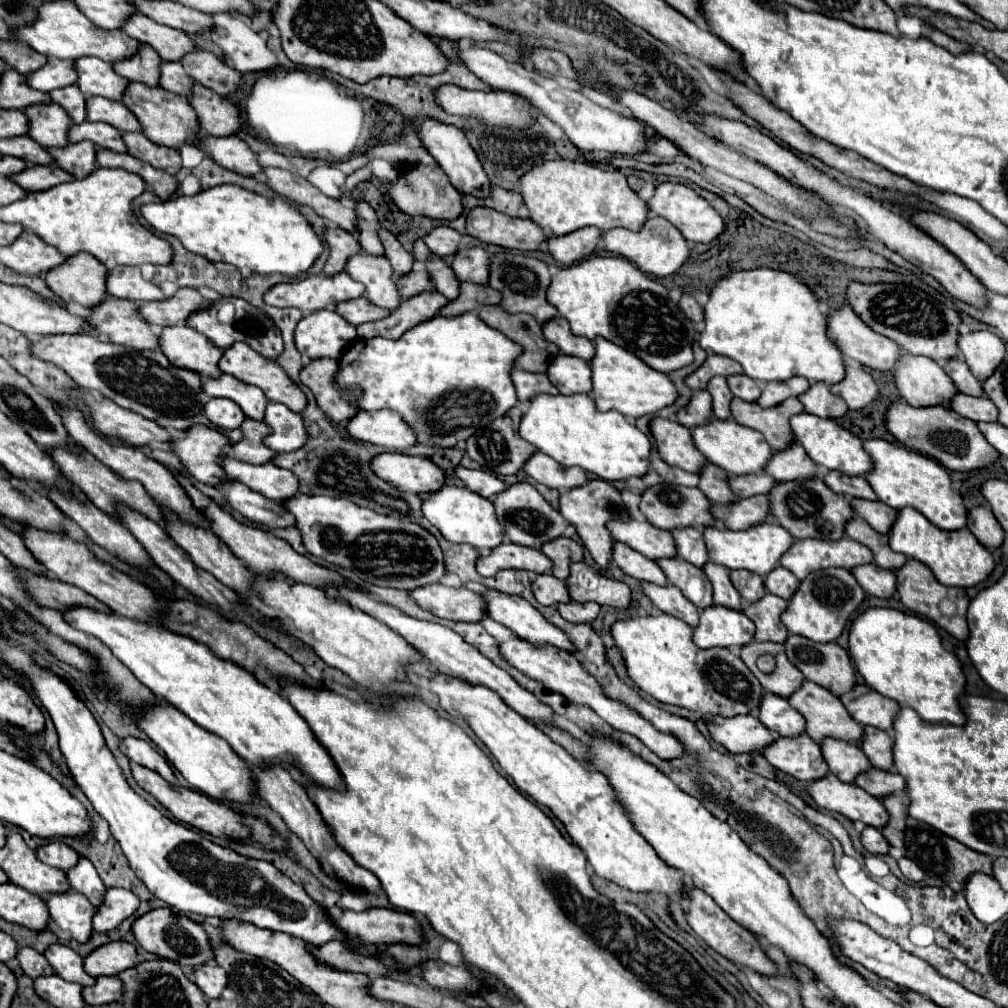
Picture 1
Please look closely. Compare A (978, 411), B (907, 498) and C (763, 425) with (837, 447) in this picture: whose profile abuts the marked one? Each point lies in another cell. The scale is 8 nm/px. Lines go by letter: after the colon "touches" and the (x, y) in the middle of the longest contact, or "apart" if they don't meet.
A: apart
B: touches (868, 455)
C: touches (789, 423)

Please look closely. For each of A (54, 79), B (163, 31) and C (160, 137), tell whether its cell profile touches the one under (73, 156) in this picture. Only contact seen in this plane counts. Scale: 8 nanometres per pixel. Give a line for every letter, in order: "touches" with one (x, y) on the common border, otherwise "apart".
A: apart
B: apart
C: apart

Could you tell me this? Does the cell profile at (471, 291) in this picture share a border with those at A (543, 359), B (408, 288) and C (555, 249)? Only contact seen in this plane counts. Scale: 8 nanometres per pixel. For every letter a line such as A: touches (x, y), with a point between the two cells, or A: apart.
A: touches (487, 304)
B: apart
C: apart

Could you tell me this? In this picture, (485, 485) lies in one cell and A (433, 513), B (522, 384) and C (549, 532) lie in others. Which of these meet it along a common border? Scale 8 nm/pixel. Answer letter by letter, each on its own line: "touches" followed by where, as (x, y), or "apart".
A: touches (477, 493)
B: apart
C: touches (498, 493)

